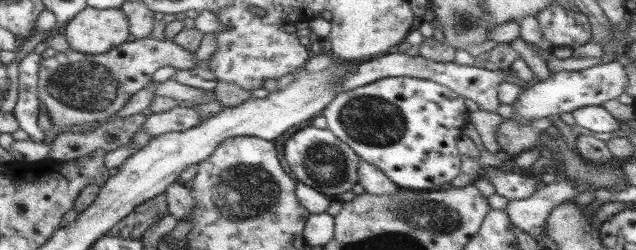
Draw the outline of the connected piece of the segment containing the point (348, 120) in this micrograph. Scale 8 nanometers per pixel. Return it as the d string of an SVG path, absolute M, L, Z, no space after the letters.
M384 77L335 94L323 109L326 128L347 144L365 163L379 169L399 189L414 191L447 190L450 181L457 176L462 156L457 152L457 138L463 133L467 122L464 99L451 89L434 81L417 77Z

